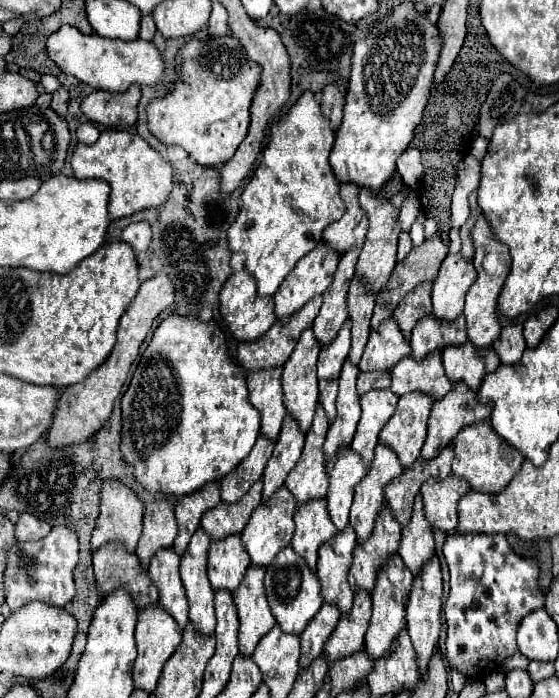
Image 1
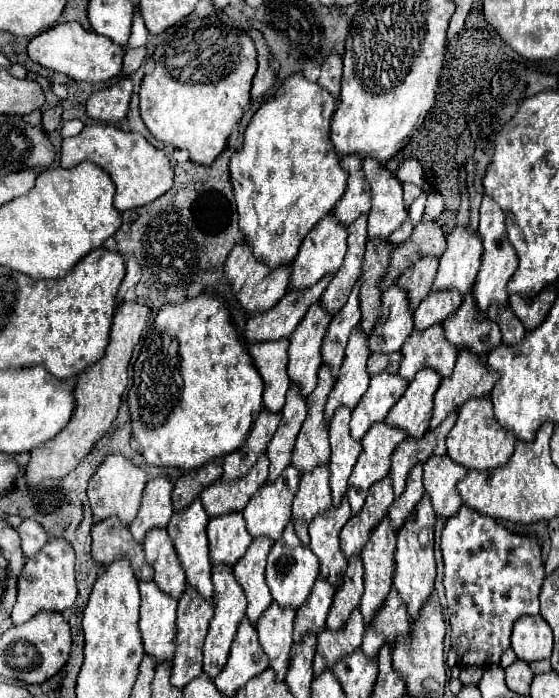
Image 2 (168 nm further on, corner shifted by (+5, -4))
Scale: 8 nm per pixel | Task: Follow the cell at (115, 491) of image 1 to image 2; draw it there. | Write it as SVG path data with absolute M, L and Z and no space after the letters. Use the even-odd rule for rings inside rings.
M120 455L106 457L106 461L98 467L98 471L92 475L88 483L88 499L94 513L94 523L104 521L106 517L118 517L122 525L128 527L140 509L140 497L144 485L146 485L146 473L136 465L132 465L132 461Z

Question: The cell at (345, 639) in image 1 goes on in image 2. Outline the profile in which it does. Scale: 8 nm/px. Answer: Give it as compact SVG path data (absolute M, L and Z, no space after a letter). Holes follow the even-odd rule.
M352 557L350 563L348 563L348 569L346 569L346 575L344 575L344 583L334 595L334 603L332 603L328 621L326 621L326 629L340 631L346 625L350 613L354 609L358 609L362 593L364 593L364 587L362 587L362 559Z

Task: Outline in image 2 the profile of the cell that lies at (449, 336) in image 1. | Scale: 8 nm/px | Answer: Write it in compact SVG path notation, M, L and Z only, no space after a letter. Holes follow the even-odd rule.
M454 291L430 293L414 311L414 329L424 331L432 325L444 323L450 315L458 311L460 305L462 305L462 297Z

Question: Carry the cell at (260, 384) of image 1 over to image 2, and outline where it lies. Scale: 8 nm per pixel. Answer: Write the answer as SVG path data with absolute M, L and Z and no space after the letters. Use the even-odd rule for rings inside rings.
M288 339L282 341L266 341L260 345L250 345L248 353L254 361L256 371L264 381L264 409L270 413L280 413L284 405L284 395L290 387L286 377L288 365Z

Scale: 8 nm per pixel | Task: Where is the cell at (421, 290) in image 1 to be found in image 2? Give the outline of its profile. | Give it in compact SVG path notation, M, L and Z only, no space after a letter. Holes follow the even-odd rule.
M424 257L422 261L416 261L410 269L406 269L398 279L400 287L408 293L410 311L414 311L414 307L418 307L422 299L428 297L432 281L436 277L436 269L438 269L438 259Z

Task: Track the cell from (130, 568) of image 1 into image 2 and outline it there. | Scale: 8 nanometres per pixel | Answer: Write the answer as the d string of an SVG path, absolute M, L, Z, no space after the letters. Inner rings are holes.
M110 517L92 527L92 559L98 565L108 567L120 557L126 557L130 561L138 581L154 579L152 567L144 561L142 545L132 539L130 531L120 525L116 517Z

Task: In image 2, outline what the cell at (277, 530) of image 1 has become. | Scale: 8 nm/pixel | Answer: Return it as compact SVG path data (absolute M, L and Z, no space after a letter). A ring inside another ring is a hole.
M286 467L274 483L264 483L242 511L246 529L252 539L270 539L276 543L292 519L292 501L300 475L294 467Z

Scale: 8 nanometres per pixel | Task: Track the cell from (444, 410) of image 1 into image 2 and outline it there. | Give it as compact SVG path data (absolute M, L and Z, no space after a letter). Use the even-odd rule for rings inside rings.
M460 351L450 379L444 379L434 393L430 429L436 429L452 411L458 411L470 399L484 399L494 389L496 373L488 373L486 361L468 351Z

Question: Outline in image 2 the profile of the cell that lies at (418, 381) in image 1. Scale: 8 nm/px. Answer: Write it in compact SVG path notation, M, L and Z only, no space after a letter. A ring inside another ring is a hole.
M434 325L426 331L412 331L400 353L402 363L398 375L408 383L422 369L434 369L442 379L450 377L458 357L458 351L444 339L442 325Z

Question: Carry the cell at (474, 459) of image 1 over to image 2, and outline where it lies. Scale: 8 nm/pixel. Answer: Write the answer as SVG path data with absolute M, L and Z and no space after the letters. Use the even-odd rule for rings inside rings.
M474 399L462 405L456 425L452 427L446 439L446 445L448 445L448 457L454 463L464 465L468 471L486 473L486 471L494 471L496 467L502 467L504 461L512 457L516 437L498 425L490 399Z

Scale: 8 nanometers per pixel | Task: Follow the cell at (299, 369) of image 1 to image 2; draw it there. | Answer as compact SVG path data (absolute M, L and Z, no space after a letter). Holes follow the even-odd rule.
M314 303L290 337L288 379L292 385L298 385L304 399L316 389L318 369L322 365L320 345L328 325L330 315L320 303Z

